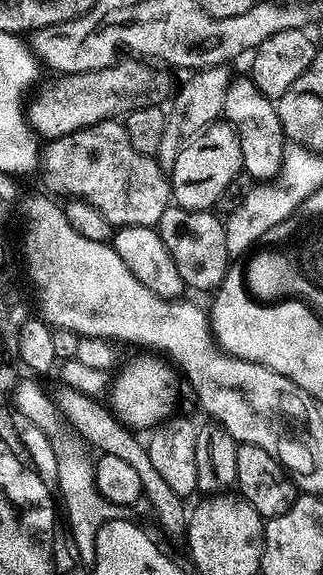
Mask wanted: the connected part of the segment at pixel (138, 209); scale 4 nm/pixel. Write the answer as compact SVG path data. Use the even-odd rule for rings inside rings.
M118 119L101 121L86 129L78 129L75 133L47 140L40 153L41 173L42 181L47 185L45 188L51 194L62 199L86 201L96 207L96 211L100 211L100 215L104 215L104 219L108 219L108 223L115 227L157 226L160 215L164 215L164 211L172 203L169 176L158 166L155 158L140 155L140 151L136 151L136 147L128 143L128 131Z

